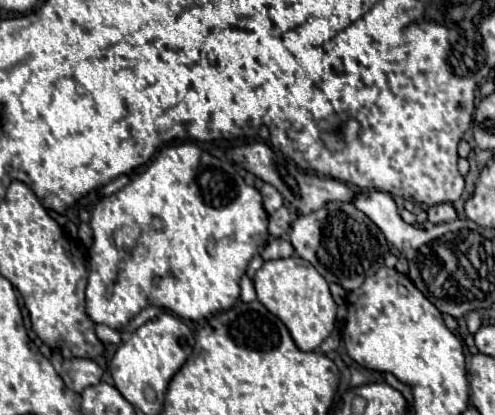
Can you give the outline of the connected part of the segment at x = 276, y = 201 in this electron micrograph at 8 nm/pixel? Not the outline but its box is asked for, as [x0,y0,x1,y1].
[261,183,283,213]

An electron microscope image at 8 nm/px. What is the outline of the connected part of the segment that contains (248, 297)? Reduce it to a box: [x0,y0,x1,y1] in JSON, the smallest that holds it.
[240,272,256,303]

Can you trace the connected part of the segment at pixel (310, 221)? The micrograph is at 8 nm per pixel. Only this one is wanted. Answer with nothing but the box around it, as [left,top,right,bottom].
[289,201,391,291]

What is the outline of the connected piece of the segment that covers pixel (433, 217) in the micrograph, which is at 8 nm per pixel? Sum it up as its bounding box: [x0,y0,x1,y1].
[427,203,457,223]

